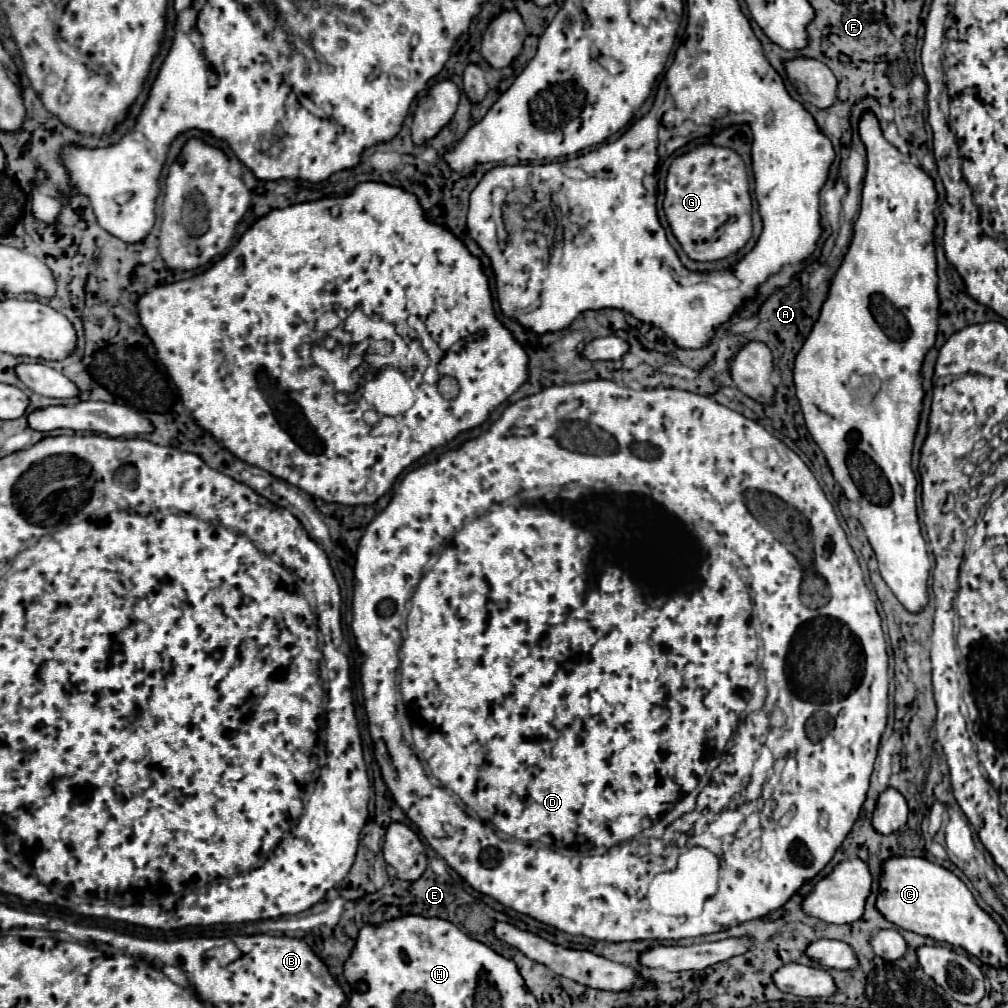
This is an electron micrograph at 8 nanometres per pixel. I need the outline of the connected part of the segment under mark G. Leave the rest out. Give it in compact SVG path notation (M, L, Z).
M703 144L673 160L667 174L665 214L689 258L711 262L725 258L751 238L751 196L747 170L731 148Z

